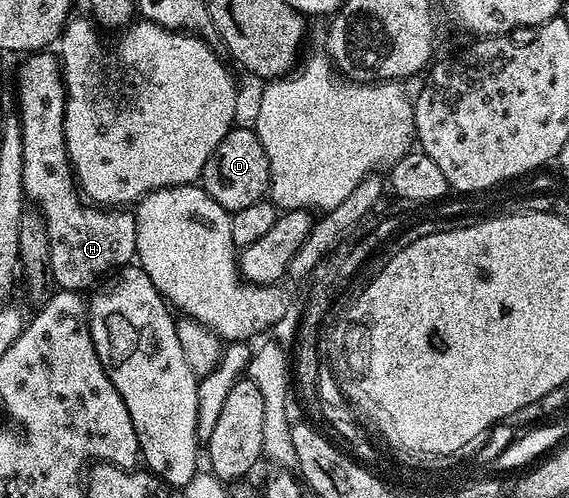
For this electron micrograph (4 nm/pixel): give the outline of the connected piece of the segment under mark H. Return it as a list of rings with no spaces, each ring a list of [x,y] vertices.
[[[30,52],[24,59],[26,59],[26,67],[22,70],[22,111],[18,110],[16,114],[23,132],[23,192],[31,203],[38,202],[34,203],[36,209],[46,221],[46,233],[50,241],[51,279],[55,283],[58,281],[57,285],[63,290],[86,292],[99,280],[105,279],[121,270],[123,266],[131,265],[135,261],[138,253],[136,220],[129,209],[103,208],[84,200],[74,177],[70,155],[66,152],[66,129],[64,128],[66,85],[62,79],[61,61],[50,52]]]

